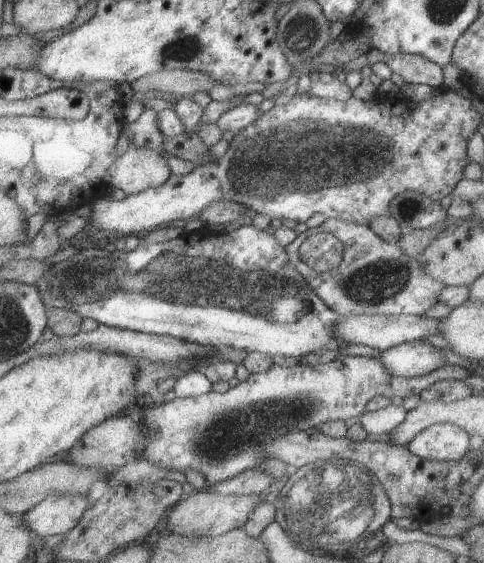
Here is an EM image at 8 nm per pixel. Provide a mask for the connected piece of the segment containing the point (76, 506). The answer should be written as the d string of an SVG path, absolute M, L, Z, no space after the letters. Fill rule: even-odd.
M59 495L42 499L21 515L25 527L34 535L64 534L77 525L91 501L83 495Z

